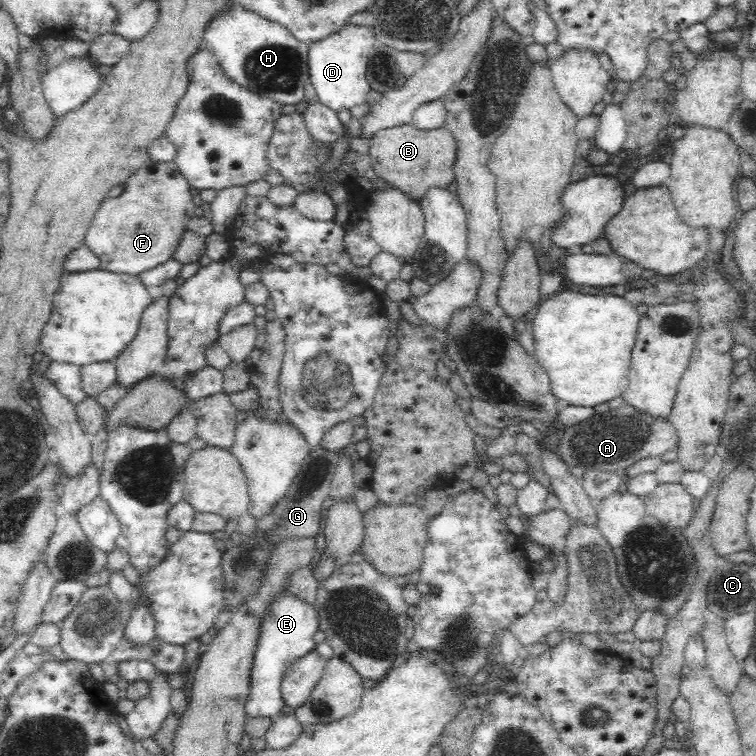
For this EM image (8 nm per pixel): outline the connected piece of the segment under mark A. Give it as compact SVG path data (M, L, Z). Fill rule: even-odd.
M604 402L604 406L596 405L596 413L590 418L564 428L557 452L570 466L615 472L642 458L660 457L667 450L674 450L677 440L675 428L668 419L652 418L626 403L616 402L616 406L608 409L608 402Z

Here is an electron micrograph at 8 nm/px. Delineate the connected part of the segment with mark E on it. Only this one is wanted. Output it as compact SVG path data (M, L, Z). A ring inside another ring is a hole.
M287 591L281 592L273 604L265 611L260 628L260 638L256 642L249 695L245 702L245 712L248 718L275 718L282 714L285 706L282 697L281 680L286 670L314 650L316 642L312 639L319 628L319 617L313 605L308 605Z

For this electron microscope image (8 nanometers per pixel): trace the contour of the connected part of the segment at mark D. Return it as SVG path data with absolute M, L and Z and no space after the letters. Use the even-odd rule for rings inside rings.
M350 22L346 23L342 29L335 33L329 34L318 42L309 45L308 69L310 82L316 90L318 102L336 113L342 110L349 110L353 106L361 105L366 102L366 94L371 90L368 83L366 72L369 61L369 52L377 46L375 34L369 26L355 25Z

